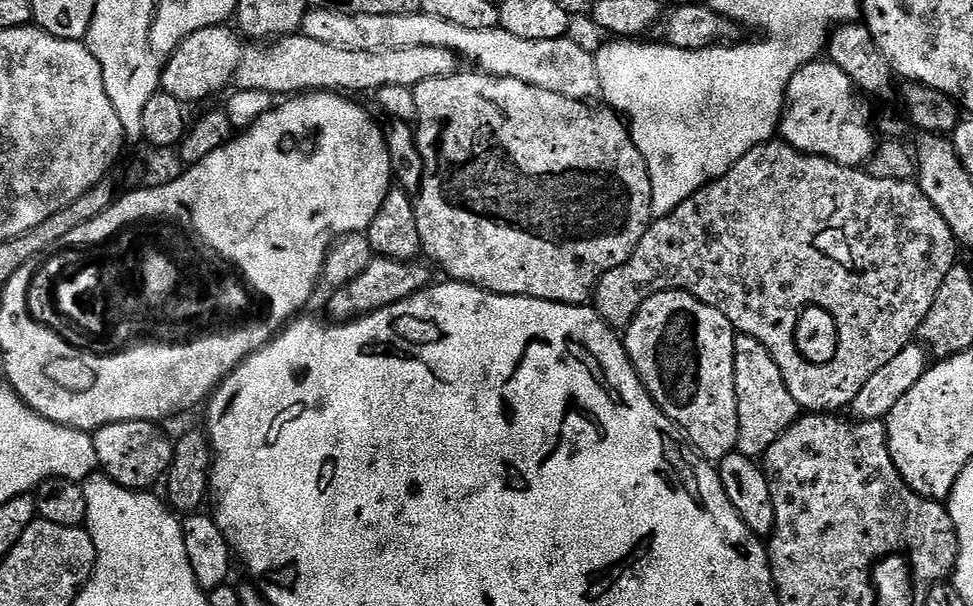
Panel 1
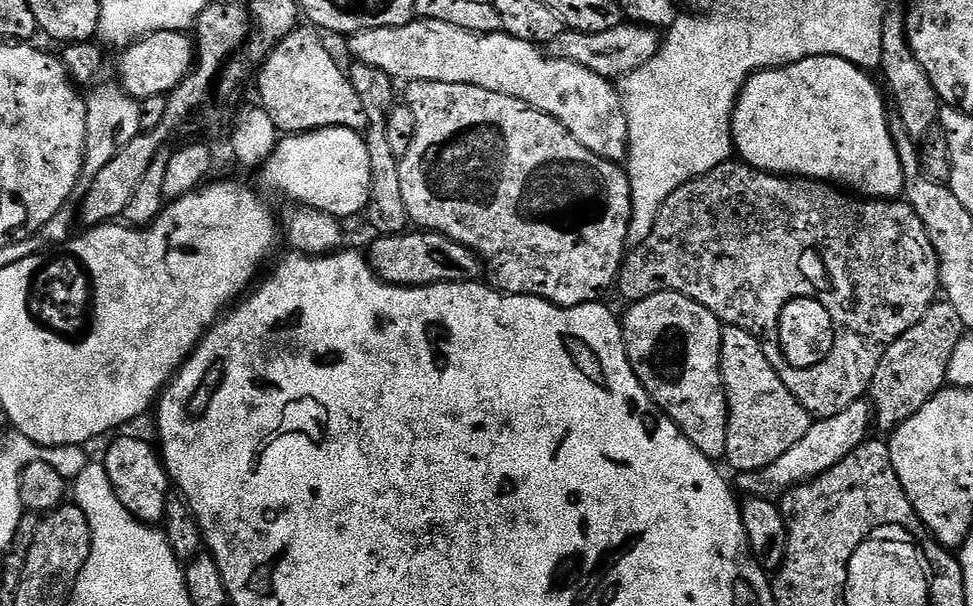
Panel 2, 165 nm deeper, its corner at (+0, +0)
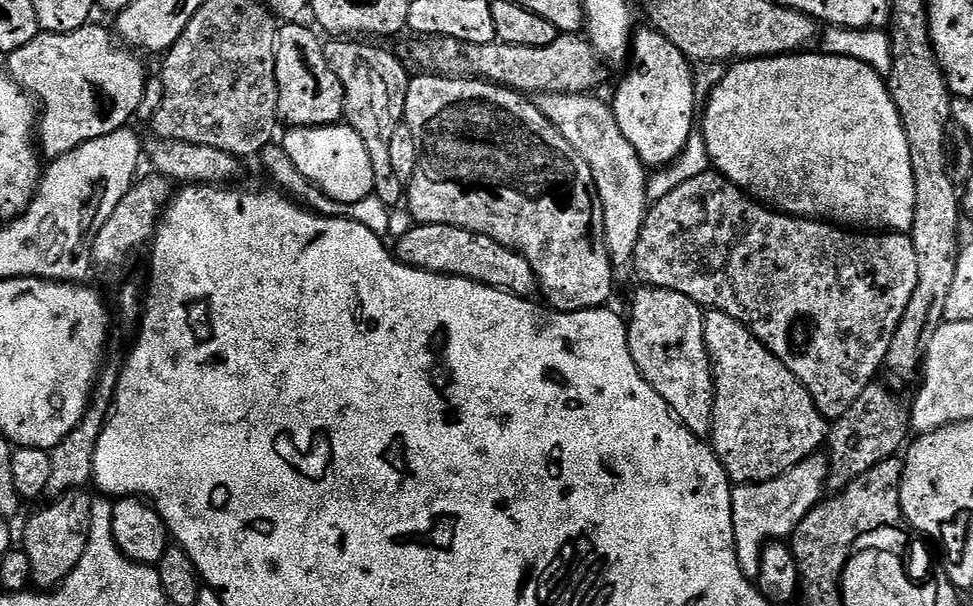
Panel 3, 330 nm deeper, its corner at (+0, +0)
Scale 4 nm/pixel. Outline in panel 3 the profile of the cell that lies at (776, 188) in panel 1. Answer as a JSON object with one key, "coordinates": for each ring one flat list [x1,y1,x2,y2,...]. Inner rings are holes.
{"coordinates":[[715,170,698,174,698,178,690,178,690,182,682,182,678,190,670,190,666,198,655,201,648,209,648,216,644,219,642,234,638,238,638,246,634,250,632,263,635,279,640,279,641,285,649,288,665,288,674,290,678,294,686,294,701,309,730,314,738,322,742,322,779,360,787,366,798,378,798,382,810,394,822,415,829,421,838,419,866,390,866,386,877,379,876,371,885,367,890,350,890,342,894,330,900,321,901,314,910,302,910,294,914,294,914,286,918,282,918,258,914,254,914,242,911,235,903,232,881,232,879,234,865,234,860,230,849,230,844,226,829,224,823,220,809,220,802,216,789,216,787,212,775,211,755,200,743,188,732,184,726,177],[801,316,812,323,812,337,808,345,801,352,792,349,792,323]]}

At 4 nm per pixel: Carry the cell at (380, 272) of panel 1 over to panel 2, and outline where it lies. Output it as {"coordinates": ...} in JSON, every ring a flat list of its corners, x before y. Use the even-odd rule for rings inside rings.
{"coordinates":[[409,230,398,236,377,235,375,239,366,251,366,259,378,279,396,284,399,288,424,288,428,284,474,284,486,272,475,252,437,232]]}

